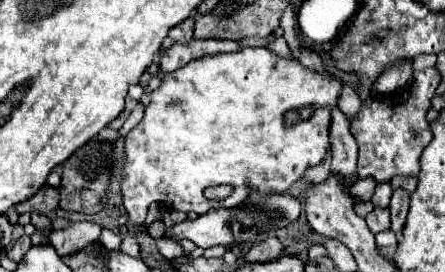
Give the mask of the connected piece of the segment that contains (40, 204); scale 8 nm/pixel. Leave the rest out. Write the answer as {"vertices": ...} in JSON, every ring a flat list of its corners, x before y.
{"vertices":[[42,185,30,199,22,201,16,205,16,211,22,213,32,213,38,211,42,215,50,215,56,207,58,207,58,189,50,187,50,185]]}

